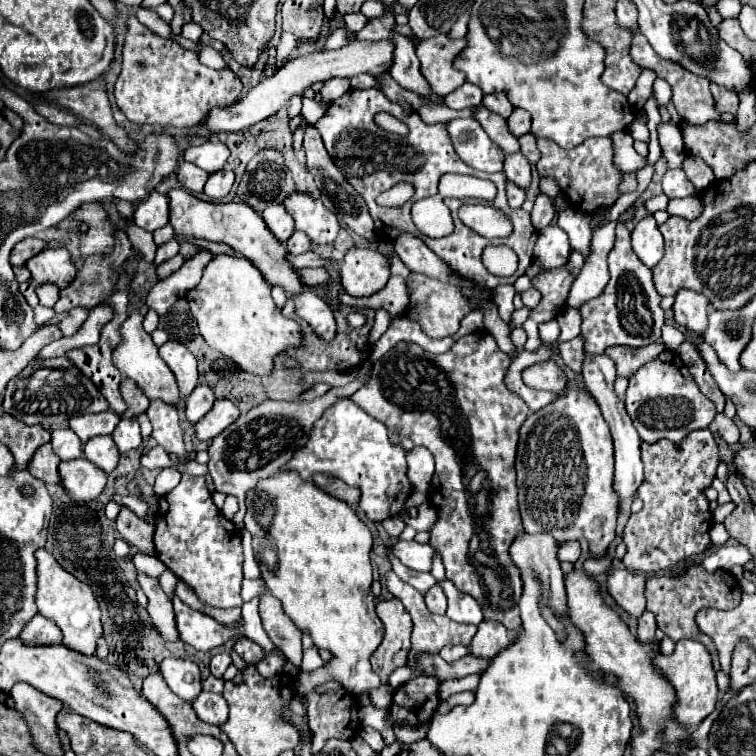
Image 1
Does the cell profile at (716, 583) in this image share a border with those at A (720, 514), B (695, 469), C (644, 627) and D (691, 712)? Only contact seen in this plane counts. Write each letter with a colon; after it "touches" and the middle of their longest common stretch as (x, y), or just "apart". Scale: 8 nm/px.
A: apart
B: touches (655, 574)
C: touches (654, 616)
D: touches (695, 640)

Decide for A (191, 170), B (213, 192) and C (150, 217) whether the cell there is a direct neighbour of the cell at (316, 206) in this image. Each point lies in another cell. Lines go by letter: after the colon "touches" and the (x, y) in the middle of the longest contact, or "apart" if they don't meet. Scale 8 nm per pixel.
A: apart
B: apart
C: apart

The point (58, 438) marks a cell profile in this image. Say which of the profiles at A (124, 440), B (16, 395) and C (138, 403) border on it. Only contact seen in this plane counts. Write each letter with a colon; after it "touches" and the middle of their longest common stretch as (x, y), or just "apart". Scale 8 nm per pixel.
A: apart
B: touches (57, 426)
C: apart

